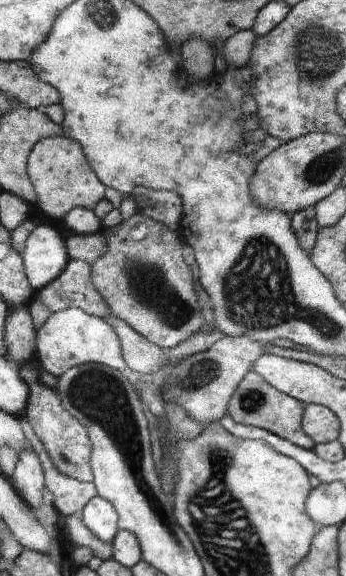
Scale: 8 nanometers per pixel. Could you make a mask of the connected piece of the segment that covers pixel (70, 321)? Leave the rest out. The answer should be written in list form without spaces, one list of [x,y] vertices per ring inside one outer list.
[[[79,308],[53,312],[36,332],[35,347],[37,355],[40,355],[43,369],[58,378],[72,367],[91,362],[103,364],[121,372],[126,367],[121,342],[114,332],[114,327],[107,320],[89,315]]]

